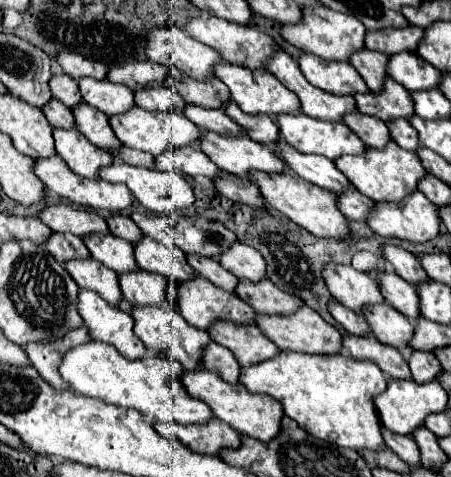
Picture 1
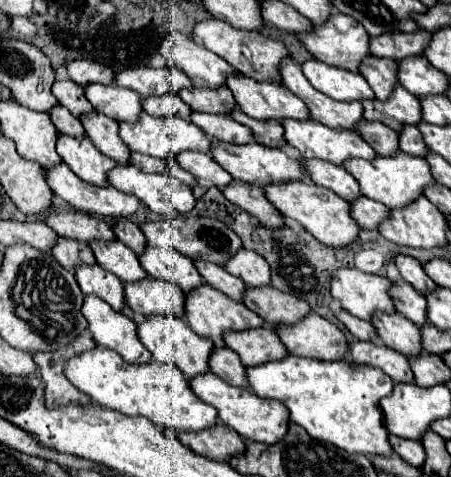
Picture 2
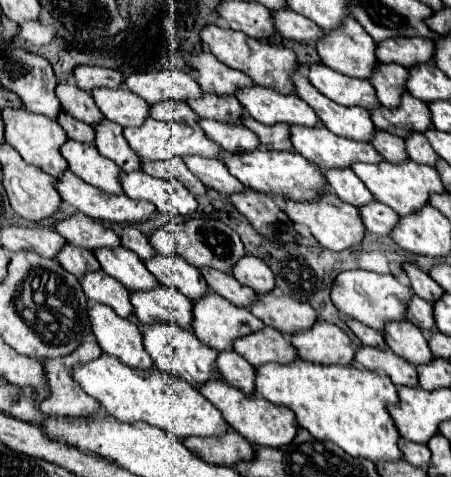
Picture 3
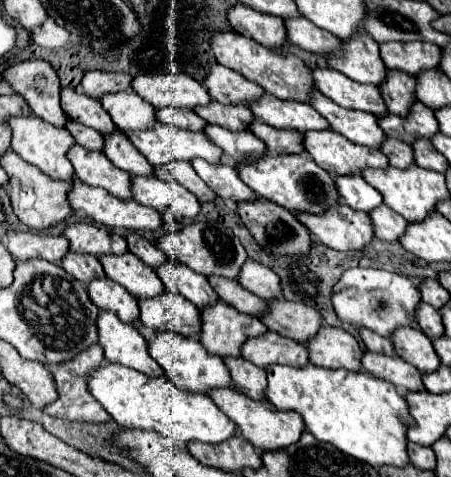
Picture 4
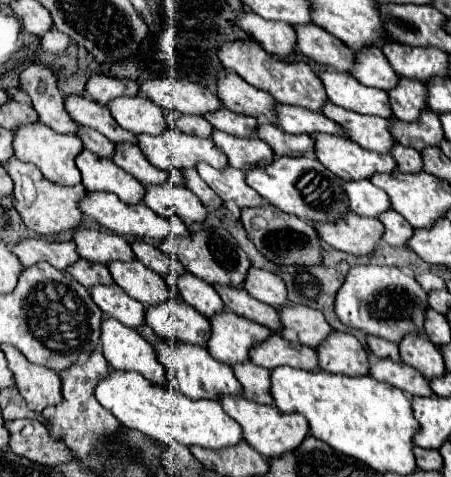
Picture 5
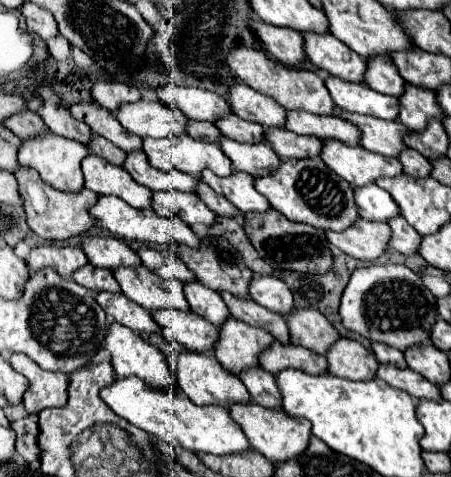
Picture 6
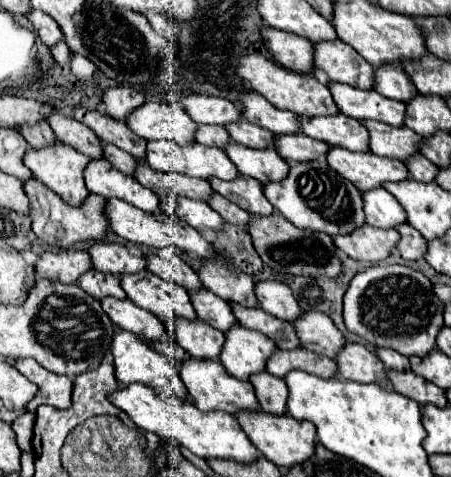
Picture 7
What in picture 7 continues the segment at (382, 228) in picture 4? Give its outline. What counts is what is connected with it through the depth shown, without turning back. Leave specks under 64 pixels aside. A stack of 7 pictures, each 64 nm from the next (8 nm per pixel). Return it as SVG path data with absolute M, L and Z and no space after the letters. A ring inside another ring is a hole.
M402 224L396 230L402 236L400 244L396 248L404 260L420 260L426 256L428 240L424 240L424 236L420 236L420 232L416 232L410 224Z

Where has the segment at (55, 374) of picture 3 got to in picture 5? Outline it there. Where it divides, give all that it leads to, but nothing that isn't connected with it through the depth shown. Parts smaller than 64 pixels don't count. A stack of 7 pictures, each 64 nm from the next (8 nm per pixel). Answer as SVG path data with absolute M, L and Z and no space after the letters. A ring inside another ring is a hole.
M92 352L92 356L84 364L74 364L68 368L68 372L62 372L62 382L64 382L64 402L58 406L50 406L42 412L46 420L46 430L50 432L52 438L64 442L74 456L80 456L82 460L86 458L86 452L90 450L88 442L88 432L116 432L120 428L120 422L116 422L116 416L108 412L94 396L94 388L102 378L110 374L110 364L102 356L102 352Z

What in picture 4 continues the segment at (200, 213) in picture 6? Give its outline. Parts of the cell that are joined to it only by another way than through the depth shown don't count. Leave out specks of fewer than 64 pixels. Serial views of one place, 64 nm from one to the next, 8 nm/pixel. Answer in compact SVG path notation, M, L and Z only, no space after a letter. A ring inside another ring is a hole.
M132 178L134 200L158 210L160 214L174 214L182 220L194 220L200 214L200 202L192 192L174 180L160 178Z

